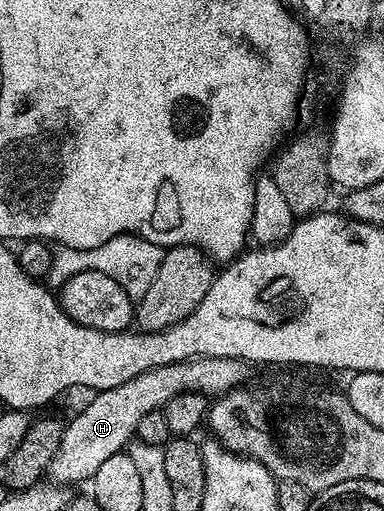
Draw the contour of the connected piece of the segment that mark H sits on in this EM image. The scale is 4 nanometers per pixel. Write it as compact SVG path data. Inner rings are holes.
M185 359L182 363L153 367L150 371L124 381L124 385L116 385L95 394L95 399L63 430L60 449L48 472L49 478L58 485L89 480L96 469L108 461L108 457L119 454L135 438L140 419L150 411L165 408L172 397L185 391L198 391L207 397L224 395L245 384L249 371L252 371L252 367L245 359Z

